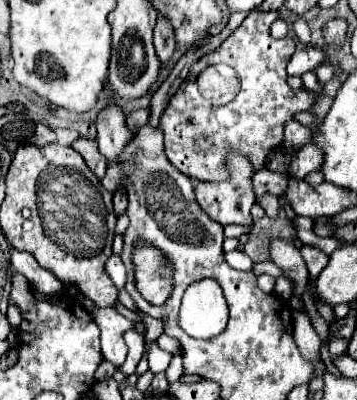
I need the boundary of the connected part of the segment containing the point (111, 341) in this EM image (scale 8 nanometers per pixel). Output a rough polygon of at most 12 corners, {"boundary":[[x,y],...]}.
{"boundary":[[115,309],[89,313],[101,329],[103,359],[121,367],[133,323]]}

